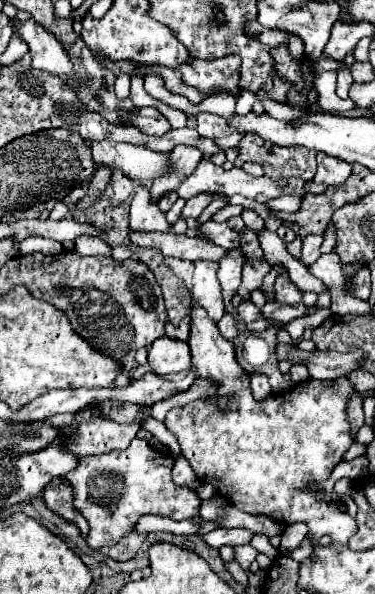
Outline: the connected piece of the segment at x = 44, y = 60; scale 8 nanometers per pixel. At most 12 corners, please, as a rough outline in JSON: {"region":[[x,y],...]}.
{"region":[[33,19],[19,31],[29,45],[33,69],[67,79],[73,63]]}

